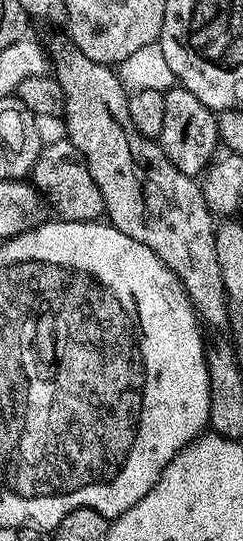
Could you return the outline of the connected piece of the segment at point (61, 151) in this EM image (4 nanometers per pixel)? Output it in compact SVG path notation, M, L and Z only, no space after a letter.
M67 137L42 147L32 171L32 185L63 222L96 222L105 215L104 196L100 194L96 180L92 180L84 156Z

